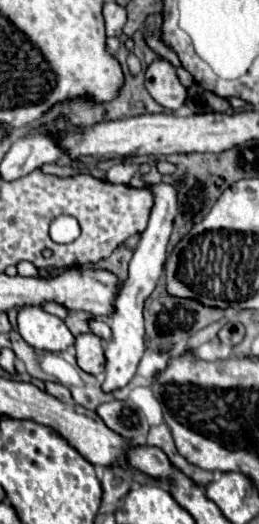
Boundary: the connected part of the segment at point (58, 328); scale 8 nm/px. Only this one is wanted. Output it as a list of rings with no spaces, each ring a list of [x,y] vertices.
[[[26,305],[20,309],[18,331],[28,345],[48,353],[66,351],[70,345],[74,345],[74,335],[64,321],[46,313],[38,305]]]

